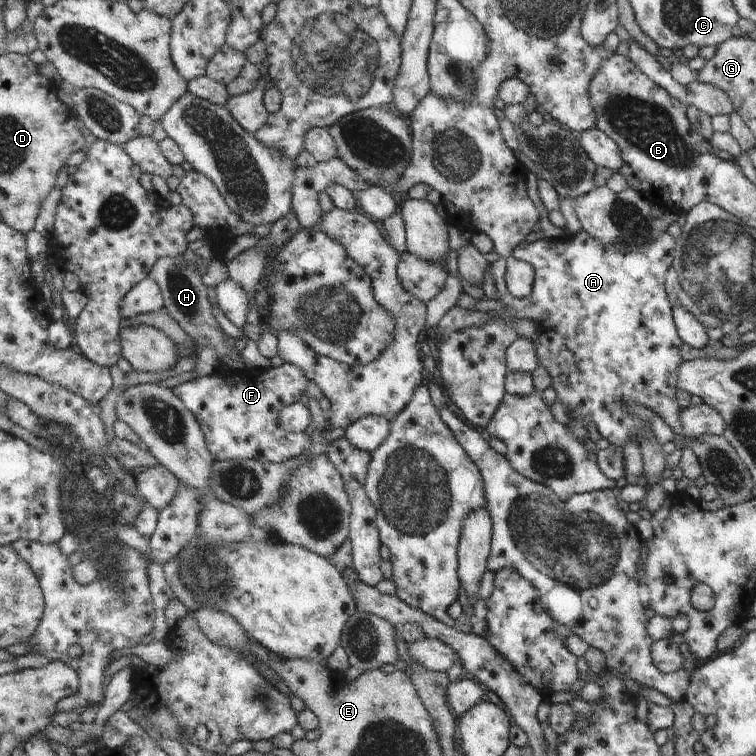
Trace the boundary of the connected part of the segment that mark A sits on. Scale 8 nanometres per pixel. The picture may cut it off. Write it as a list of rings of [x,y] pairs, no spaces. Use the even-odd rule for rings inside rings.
[[[585,231],[558,239],[541,238],[531,243],[521,241],[512,250],[511,257],[531,265],[534,272],[532,289],[527,299],[511,296],[506,289],[504,259],[489,264],[489,270],[498,300],[511,313],[524,314],[527,320],[535,320],[541,312],[551,316],[551,326],[537,326],[537,339],[532,341],[536,363],[550,376],[550,386],[556,394],[557,403],[568,408],[569,420],[564,424],[571,437],[583,442],[588,438],[587,424],[593,424],[601,438],[611,446],[623,447],[627,442],[640,444],[644,441],[642,431],[649,429],[649,421],[641,421],[627,413],[627,404],[633,402],[651,410],[679,436],[694,439],[701,435],[721,435],[723,421],[717,411],[705,403],[681,408],[675,401],[676,372],[682,358],[679,354],[681,339],[677,336],[671,304],[664,290],[664,276],[672,264],[675,242],[667,232],[659,233],[650,244],[627,245],[609,243],[602,245]]]

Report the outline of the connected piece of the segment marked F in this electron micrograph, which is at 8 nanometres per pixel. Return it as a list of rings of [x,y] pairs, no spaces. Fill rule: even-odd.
[[[284,363],[280,367],[269,369],[245,368],[226,370],[221,367],[207,377],[201,377],[181,383],[172,390],[193,411],[201,423],[208,449],[215,460],[257,459],[259,462],[281,464],[288,460],[309,453],[314,447],[313,436],[303,431],[292,433],[284,429],[279,422],[279,412],[286,406],[299,403],[301,396],[307,392],[308,376],[293,363]]]

